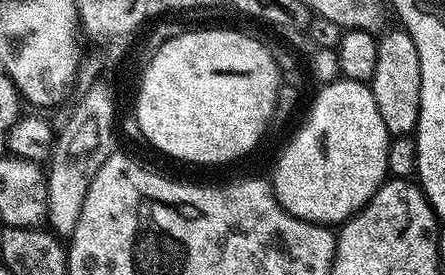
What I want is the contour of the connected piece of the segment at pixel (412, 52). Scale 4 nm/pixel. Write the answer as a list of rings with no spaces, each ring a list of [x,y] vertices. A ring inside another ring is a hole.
[[[403,30],[385,31],[376,46],[376,65],[370,81],[374,102],[389,137],[411,136],[415,133],[420,113],[420,59],[414,38]]]

